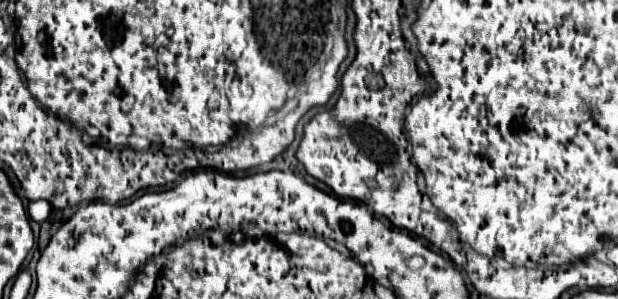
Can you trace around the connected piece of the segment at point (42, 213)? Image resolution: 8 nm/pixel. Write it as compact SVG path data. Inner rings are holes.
M33 201L31 205L29 205L29 215L31 215L31 219L33 221L39 221L39 223L43 223L49 215L51 215L51 203L49 201Z

